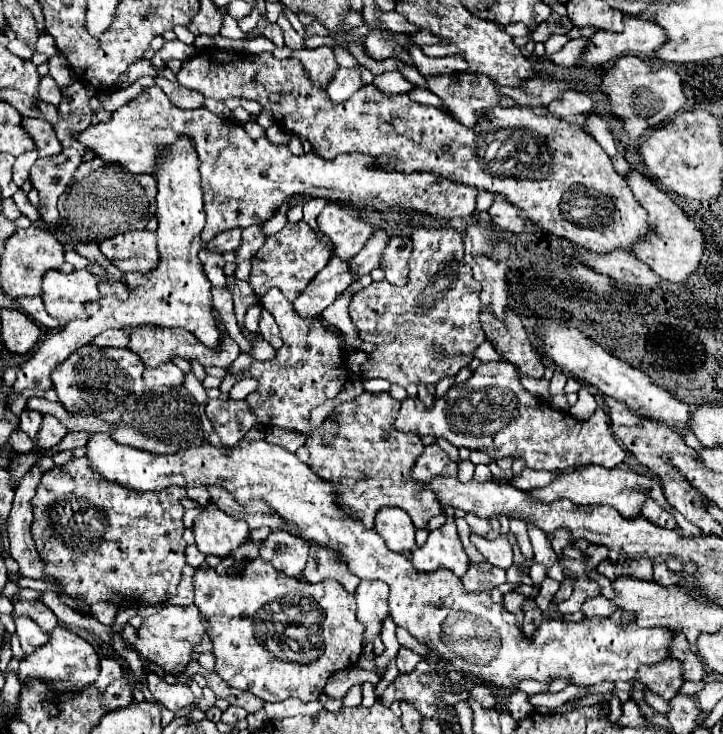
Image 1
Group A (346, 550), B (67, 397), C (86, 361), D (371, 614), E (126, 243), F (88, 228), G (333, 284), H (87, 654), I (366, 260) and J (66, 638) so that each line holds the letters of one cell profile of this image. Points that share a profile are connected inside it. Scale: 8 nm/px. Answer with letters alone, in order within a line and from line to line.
A
B C
D
E
F
G
H J
I

